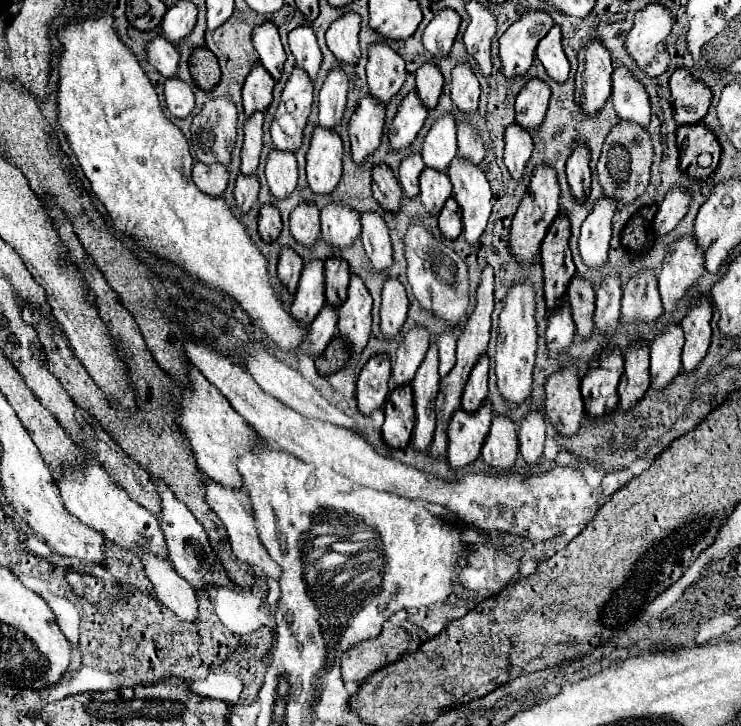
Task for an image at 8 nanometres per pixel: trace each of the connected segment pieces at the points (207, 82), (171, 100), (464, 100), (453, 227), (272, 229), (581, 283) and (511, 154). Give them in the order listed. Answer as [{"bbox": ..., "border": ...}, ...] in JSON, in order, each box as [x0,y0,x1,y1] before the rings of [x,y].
[{"bbox":[189,48,219,90],"border":[[[195,48],[191,58],[189,58],[189,72],[195,80],[195,84],[201,90],[211,90],[215,84],[219,84],[219,64],[217,58],[213,56],[213,52],[209,48]]]},{"bbox":[165,76,195,118],"border":[[[173,76],[173,78],[165,80],[165,104],[173,116],[183,118],[183,116],[191,114],[191,110],[195,106],[195,96],[183,80]]]},{"bbox":[451,62,479,112],"border":[[[459,62],[453,68],[453,82],[451,82],[451,100],[461,112],[475,112],[479,102],[479,80],[473,74],[471,66]]]},{"bbox":[439,198,463,240],"border":[[[449,198],[443,206],[443,210],[439,212],[439,228],[441,228],[443,236],[451,238],[451,240],[455,240],[461,234],[463,222],[461,222],[459,204],[455,202],[455,198]]]},{"bbox":[259,204,281,242],"border":[[[265,204],[259,210],[259,234],[265,242],[275,242],[281,232],[281,214],[275,206]]]},{"bbox":[567,276,595,338],"border":[[[573,276],[571,284],[567,288],[567,296],[571,302],[573,320],[577,324],[577,334],[583,338],[589,338],[591,330],[595,328],[595,322],[593,322],[595,290],[591,288],[591,282],[583,280],[579,276]]]},{"bbox":[503,124,533,180],"border":[[[511,124],[505,130],[505,160],[503,162],[515,180],[521,178],[525,170],[525,162],[529,160],[531,152],[533,152],[531,134],[525,128]]]}]

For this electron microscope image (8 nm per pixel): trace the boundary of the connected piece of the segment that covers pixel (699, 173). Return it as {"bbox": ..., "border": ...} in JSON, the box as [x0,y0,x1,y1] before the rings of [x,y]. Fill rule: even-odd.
{"bbox":[677,122,721,180],"border":[[[703,122],[679,126],[677,146],[679,146],[679,154],[681,154],[681,168],[685,172],[689,172],[691,176],[695,176],[697,180],[707,178],[717,168],[721,144],[717,142],[715,134]],[[703,152],[709,152],[713,156],[713,164],[709,168],[701,168],[697,164],[697,156],[703,154]]]}

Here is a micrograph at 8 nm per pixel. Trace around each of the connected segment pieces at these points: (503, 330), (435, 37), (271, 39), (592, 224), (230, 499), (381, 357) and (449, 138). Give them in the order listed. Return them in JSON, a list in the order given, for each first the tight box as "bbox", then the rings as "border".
[{"bbox":[497,280,537,404],"border":[[[529,280],[517,282],[505,296],[503,310],[499,314],[499,328],[497,328],[497,386],[501,396],[511,404],[521,404],[531,394],[531,380],[533,380],[533,364],[537,352],[537,320],[535,320],[535,290]]]},{"bbox":[423,8,461,58],"border":[[[445,8],[437,12],[437,16],[429,22],[429,26],[423,32],[423,46],[437,58],[447,56],[451,52],[459,26],[461,26],[461,16],[455,10]]]},{"bbox":[251,20,285,80],"border":[[[265,20],[259,28],[255,28],[255,32],[251,34],[253,46],[259,52],[259,60],[265,66],[265,70],[279,80],[281,70],[283,70],[283,62],[285,62],[285,50],[277,32],[277,26],[271,20]]]},{"bbox":[579,196,619,268],"border":[[[601,196],[595,204],[591,214],[585,218],[579,236],[579,250],[581,258],[587,266],[599,268],[607,262],[609,240],[611,240],[611,222],[617,214],[619,206],[609,196]]]},{"bbox":[203,476,281,580],"border":[[[207,476],[203,478],[203,482],[205,482],[205,498],[207,498],[209,506],[213,508],[213,512],[225,524],[225,528],[229,532],[229,542],[231,542],[231,548],[233,548],[233,554],[237,556],[237,560],[241,560],[241,562],[245,562],[249,566],[259,568],[267,578],[279,580],[281,568],[279,568],[277,562],[271,560],[271,556],[267,554],[265,546],[259,540],[259,534],[257,534],[257,528],[255,528],[255,520],[253,520],[253,512],[251,512],[251,500],[247,500],[247,492],[223,488],[221,484],[209,480]]]},{"bbox":[357,354,391,416],"border":[[[377,354],[377,356],[369,358],[367,364],[363,366],[359,380],[357,380],[357,404],[365,416],[369,416],[375,408],[381,408],[385,404],[387,392],[389,392],[389,386],[387,386],[389,376],[391,376],[391,360],[387,354]]]},{"bbox":[423,114,457,172],"border":[[[445,114],[443,118],[435,120],[429,134],[423,142],[423,162],[429,168],[445,172],[449,162],[457,154],[457,138],[455,138],[455,116]]]}]

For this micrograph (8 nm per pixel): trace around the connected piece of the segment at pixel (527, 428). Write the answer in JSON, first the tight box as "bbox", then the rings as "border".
{"bbox":[519,408,545,466],"border":[[[539,408],[539,412],[535,410],[527,412],[519,428],[519,454],[525,458],[529,466],[539,464],[539,458],[543,456],[543,442],[545,442],[545,414]]]}

